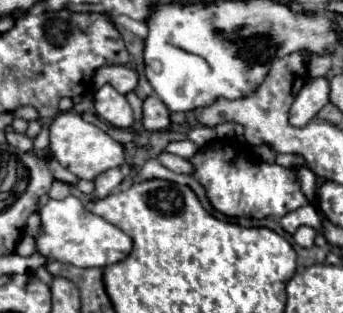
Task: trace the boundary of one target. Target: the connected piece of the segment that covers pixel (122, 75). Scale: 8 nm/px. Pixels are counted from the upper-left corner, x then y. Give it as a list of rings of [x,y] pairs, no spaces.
[[[103,66],[93,76],[93,88],[97,90],[103,84],[111,84],[121,94],[127,94],[127,92],[135,90],[137,74],[135,74],[135,70],[131,70],[127,66]]]

